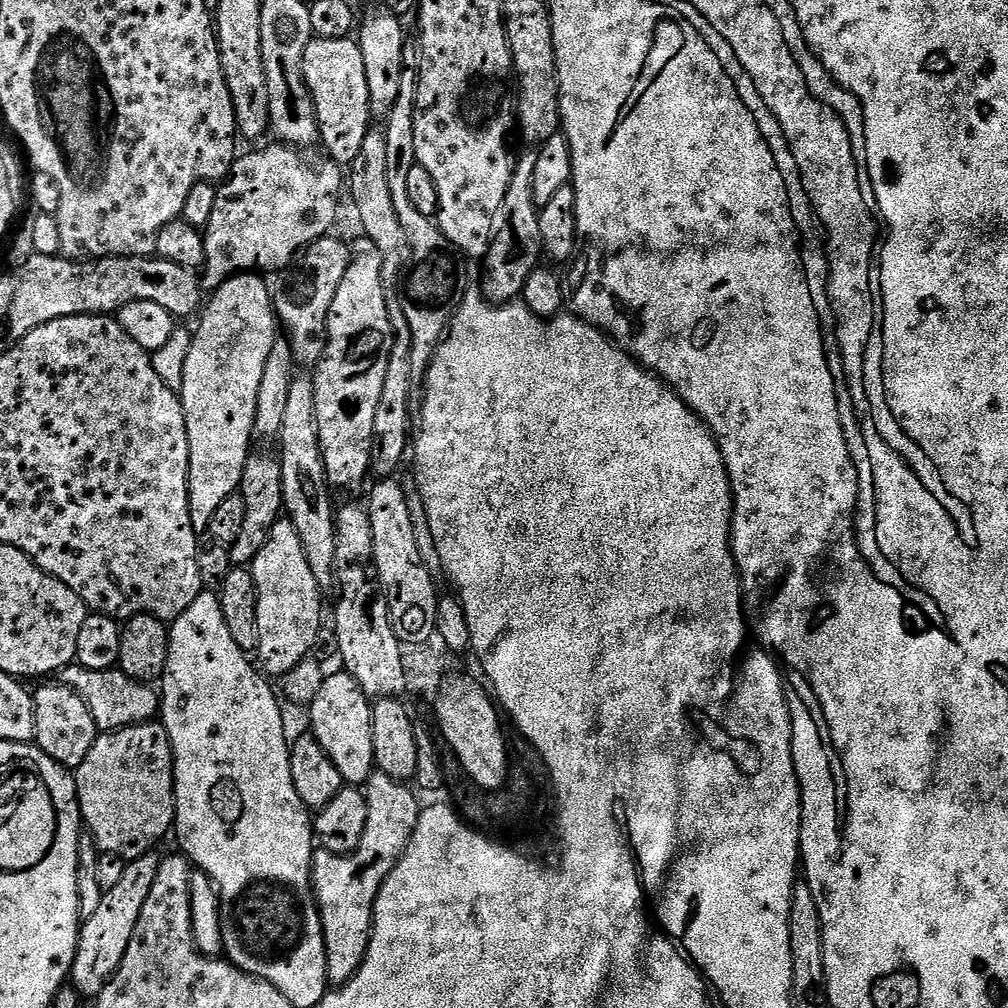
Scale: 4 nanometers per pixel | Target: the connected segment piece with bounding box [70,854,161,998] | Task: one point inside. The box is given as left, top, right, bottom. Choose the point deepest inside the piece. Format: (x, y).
(104, 935)

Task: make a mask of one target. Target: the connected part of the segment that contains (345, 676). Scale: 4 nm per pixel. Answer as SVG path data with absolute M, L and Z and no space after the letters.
M337 670L333 676L332 673L325 675L322 690L318 690L318 698L314 698L314 702L310 705L310 712L312 712L311 735L315 736L322 746L322 750L326 750L330 762L334 762L334 766L338 766L338 774L342 774L345 785L348 786L367 785L376 768L374 734L372 733L372 706L373 701L364 693L362 686L358 686L354 677L343 670Z

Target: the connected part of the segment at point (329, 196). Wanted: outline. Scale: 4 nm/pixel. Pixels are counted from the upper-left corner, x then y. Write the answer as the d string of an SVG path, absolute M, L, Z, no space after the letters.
M272 142L269 148L257 152L237 155L232 163L232 171L216 188L214 211L210 222L202 229L206 258L200 276L200 286L204 290L221 288L232 276L242 272L275 274L287 268L309 244L329 235L336 224L340 212L340 192L345 191L346 176L341 165L331 158L324 158L320 172L312 169L312 164L304 160L303 151L290 148L286 144Z

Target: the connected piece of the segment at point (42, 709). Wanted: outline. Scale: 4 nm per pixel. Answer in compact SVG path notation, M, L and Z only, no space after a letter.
M53 682L45 688L35 689L32 705L36 723L36 747L43 750L54 763L61 764L66 769L79 768L86 754L90 754L90 746L94 746L98 735L94 718L90 718L90 710L86 710L86 702L82 702L74 690Z

